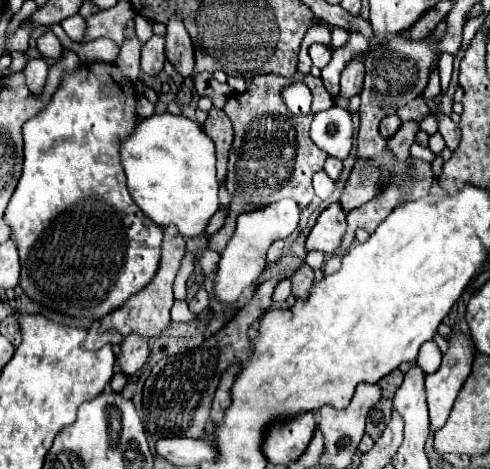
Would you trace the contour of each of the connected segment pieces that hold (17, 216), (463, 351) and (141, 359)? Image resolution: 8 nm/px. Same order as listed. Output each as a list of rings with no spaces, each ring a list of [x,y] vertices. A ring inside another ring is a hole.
[[[90,62],[90,64],[80,64],[76,70],[72,72],[64,72],[62,82],[58,86],[58,90],[52,94],[48,106],[44,110],[40,110],[34,118],[30,118],[24,126],[24,168],[22,168],[22,176],[20,182],[10,198],[10,204],[6,208],[4,214],[4,222],[12,228],[12,236],[16,238],[18,244],[18,252],[20,252],[20,264],[22,264],[22,274],[20,274],[20,286],[22,290],[36,302],[40,302],[46,308],[54,308],[58,312],[70,314],[70,316],[78,316],[78,318],[102,318],[104,314],[112,312],[114,308],[118,308],[120,304],[124,304],[124,300],[128,300],[128,296],[136,294],[140,288],[144,288],[150,280],[152,274],[156,274],[158,268],[158,260],[160,260],[160,242],[162,242],[162,228],[152,224],[152,220],[148,220],[148,216],[144,216],[144,212],[140,212],[140,208],[134,204],[128,188],[126,188],[126,174],[124,168],[120,164],[120,144],[136,130],[136,88],[134,82],[128,80],[122,70],[116,64],[110,62]]]
[[[452,332],[450,340],[448,340],[448,350],[442,358],[442,366],[438,368],[436,374],[428,374],[426,376],[426,392],[428,392],[428,410],[430,410],[430,432],[434,434],[436,430],[440,430],[446,420],[448,414],[452,410],[452,404],[462,388],[462,384],[466,382],[466,378],[472,372],[472,360],[474,360],[474,342],[470,338],[470,334],[466,332]]]
[[[138,334],[126,336],[122,342],[122,352],[118,356],[122,372],[130,376],[136,370],[140,370],[148,360],[148,352],[150,352],[150,348],[148,348],[146,336],[138,336]]]

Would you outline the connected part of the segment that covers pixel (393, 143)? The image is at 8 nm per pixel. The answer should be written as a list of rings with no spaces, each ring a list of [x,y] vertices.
[[[414,120],[402,122],[398,132],[388,140],[388,148],[396,154],[398,160],[408,160],[410,158],[410,146],[414,144],[418,130],[420,130],[418,122],[414,122]]]

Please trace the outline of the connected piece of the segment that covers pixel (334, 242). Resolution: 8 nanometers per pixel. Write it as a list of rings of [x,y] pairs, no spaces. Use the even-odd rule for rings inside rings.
[[[330,204],[316,220],[306,240],[306,250],[322,250],[326,254],[336,254],[342,234],[346,232],[346,212],[342,206]]]

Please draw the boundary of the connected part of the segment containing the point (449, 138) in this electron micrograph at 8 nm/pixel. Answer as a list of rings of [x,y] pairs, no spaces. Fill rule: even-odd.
[[[436,104],[434,114],[436,114],[436,118],[438,118],[438,132],[444,136],[446,146],[448,146],[450,150],[456,150],[458,144],[460,144],[460,128],[458,128],[458,124],[454,124],[446,114],[442,114],[442,112],[438,110],[438,104]]]

